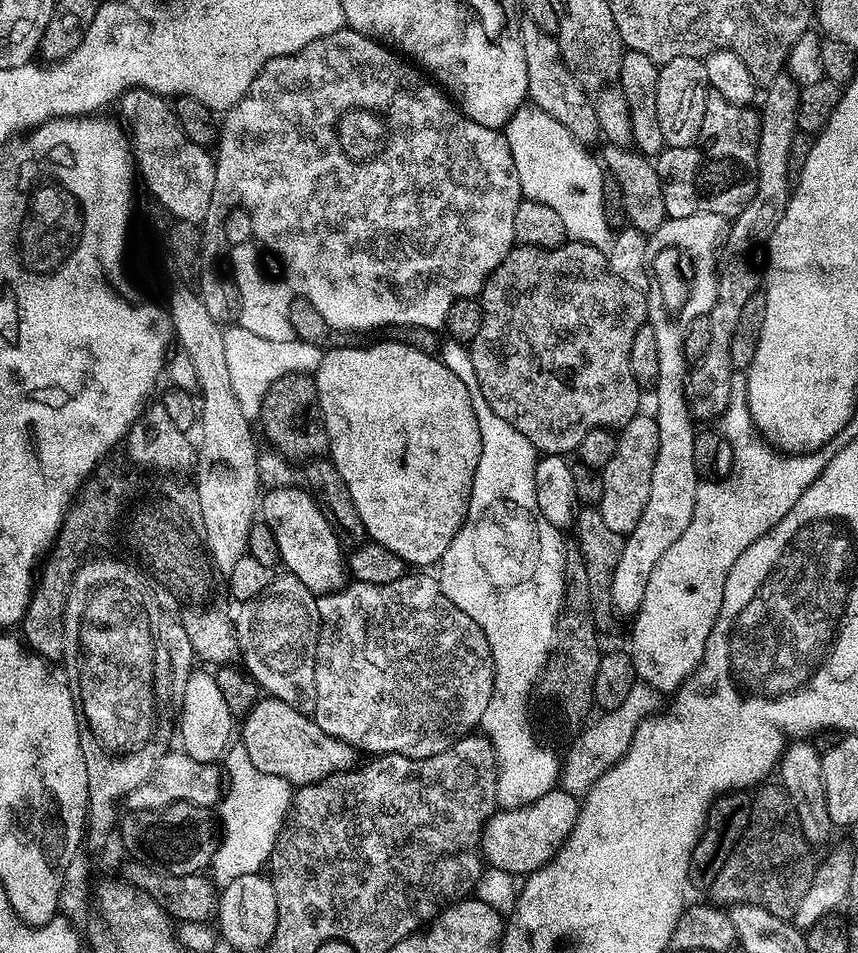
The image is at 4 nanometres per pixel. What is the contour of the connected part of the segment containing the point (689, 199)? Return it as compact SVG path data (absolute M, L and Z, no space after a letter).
M715 94L709 95L702 118L702 130L696 142L688 148L665 147L664 151L655 157L654 163L662 182L667 219L690 218L699 212L734 218L752 201L752 195L756 192L756 155L760 121L755 111L748 111L752 110L727 104L722 97Z

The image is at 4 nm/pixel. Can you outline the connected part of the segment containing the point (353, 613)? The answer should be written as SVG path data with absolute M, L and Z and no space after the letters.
M406 574L398 582L389 584L357 584L349 583L338 592L323 593L317 599L318 618L320 619L320 637L316 647L316 710L314 719L316 725L330 738L340 740L351 748L355 748L364 754L398 754L406 758L421 760L430 758L434 754L442 754L450 746L454 746L464 736L471 736L480 728L482 714L486 714L486 706L490 706L490 698L494 694L494 678L496 667L490 650L490 642L486 642L486 634L476 624L472 623L470 614L462 614L450 598L440 589L439 579L435 575Z

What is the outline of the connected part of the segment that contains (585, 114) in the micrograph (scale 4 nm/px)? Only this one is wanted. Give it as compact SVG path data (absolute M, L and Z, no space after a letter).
M524 18L520 22L520 37L522 38L522 51L526 54L526 82L528 83L528 100L535 107L541 108L550 118L562 122L570 134L585 146L600 135L598 114L594 114L594 106L590 106L590 98L586 98L586 90L574 78L574 74L564 65L560 43L555 35L538 27L534 21Z

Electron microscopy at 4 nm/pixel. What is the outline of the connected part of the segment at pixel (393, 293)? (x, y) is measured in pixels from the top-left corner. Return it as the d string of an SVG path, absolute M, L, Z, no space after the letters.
M347 26L339 28L334 34L324 36L321 40L316 40L310 46L303 48L301 52L295 52L293 56L279 56L274 62L275 68L276 72L272 72L273 70L259 72L254 78L250 90L242 98L242 102L235 104L223 117L224 124L222 120L222 127L218 132L218 147L214 152L216 177L212 181L211 207L216 210L217 208L232 210L237 206L243 205L248 216L252 219L251 235L256 235L270 251L276 252L281 266L284 267L282 279L292 292L293 297L308 300L310 306L314 306L314 310L318 310L318 314L322 314L322 318L328 323L328 327L333 332L359 334L359 332L366 331L367 328L383 330L390 327L391 324L422 326L423 328L431 328L433 330L443 329L448 323L450 306L454 306L454 302L458 302L467 296L473 298L479 297L480 292L484 289L485 282L488 281L488 276L504 261L506 254L510 254L510 250L517 243L516 235L514 234L514 214L518 211L522 197L520 194L520 183L518 182L518 170L514 170L514 158L510 154L508 139L504 136L503 131L487 128L486 126L478 126L478 122L466 118L459 107L449 99L444 89L429 79L415 63L409 62L405 57L393 51L393 49L381 44L379 40L371 40L370 37L364 36L361 32L356 32Z

